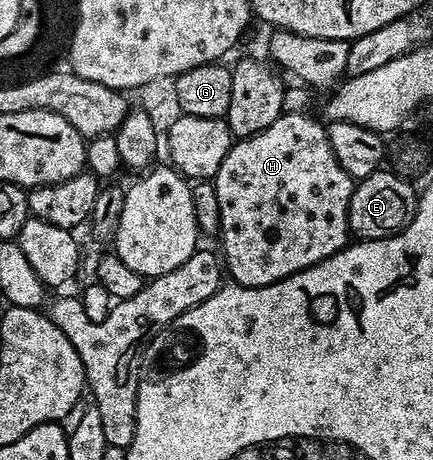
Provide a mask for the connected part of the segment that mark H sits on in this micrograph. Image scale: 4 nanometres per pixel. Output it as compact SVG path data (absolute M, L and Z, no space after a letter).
M310 112L306 113L284 113L276 121L269 123L265 131L261 131L252 137L244 137L236 140L231 149L225 155L225 160L221 162L221 167L217 175L213 178L213 184L217 191L217 203L221 207L221 223L217 240L223 244L221 248L221 260L229 274L230 280L237 285L243 285L246 289L265 289L278 286L286 282L297 271L313 267L329 255L341 251L349 243L349 230L347 220L349 219L349 199L353 195L356 182L347 174L345 167L337 163L337 155L333 155L333 147L329 147L329 135L327 134L327 125L319 122L317 118L311 117Z

